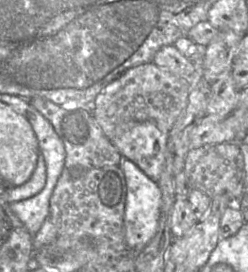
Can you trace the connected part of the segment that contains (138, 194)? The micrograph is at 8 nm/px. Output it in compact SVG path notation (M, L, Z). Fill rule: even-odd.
M122 159L120 167L124 173L127 195L124 213L125 242L128 251L141 251L154 238L161 216L162 192L158 182L151 180L136 164Z

